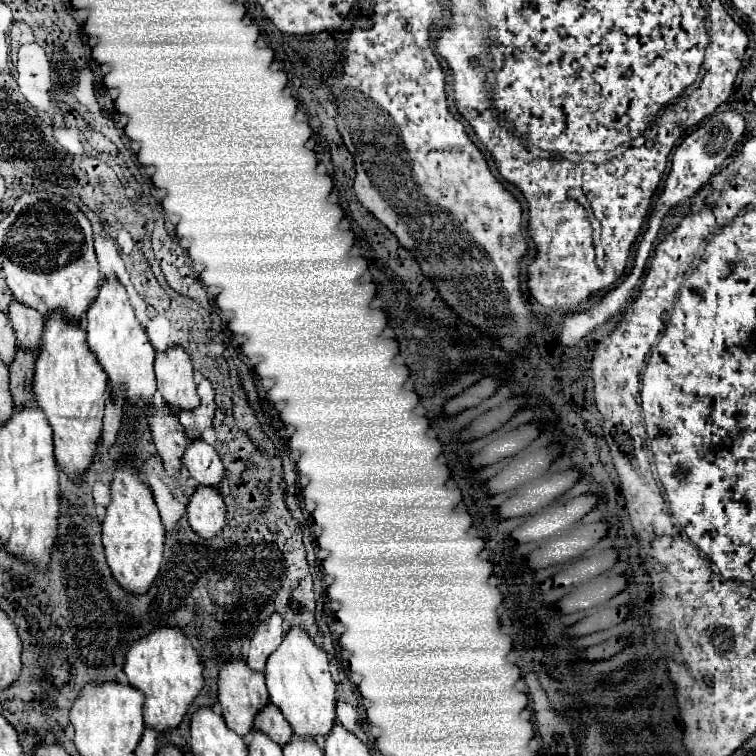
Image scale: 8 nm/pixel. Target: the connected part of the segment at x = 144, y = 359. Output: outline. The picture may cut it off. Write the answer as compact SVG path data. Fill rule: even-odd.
M117 278L101 280L97 298L91 302L85 318L87 318L89 348L97 354L103 370L107 372L111 390L119 392L119 386L123 384L125 404L129 404L129 406L153 404L153 396L157 390L155 374L153 374L155 350L135 318L135 310L129 302L129 294L127 294L125 286Z

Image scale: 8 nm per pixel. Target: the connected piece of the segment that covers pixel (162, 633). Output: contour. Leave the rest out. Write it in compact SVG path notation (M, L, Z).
M161 626L149 632L145 638L131 642L125 654L123 672L129 684L145 694L145 724L157 728L159 732L165 728L175 728L193 698L203 688L203 668L199 656L179 626Z

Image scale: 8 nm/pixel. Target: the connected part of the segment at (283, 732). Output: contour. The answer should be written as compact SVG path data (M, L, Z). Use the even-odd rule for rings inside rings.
M271 702L265 708L261 708L261 712L255 716L255 728L265 730L265 734L269 734L269 738L273 738L281 746L285 742L289 742L289 738L293 734L293 730L289 728L289 722L281 714L281 710Z

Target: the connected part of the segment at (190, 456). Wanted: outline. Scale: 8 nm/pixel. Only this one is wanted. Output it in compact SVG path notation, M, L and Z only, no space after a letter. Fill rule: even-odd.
M195 438L183 454L183 464L191 472L191 476L205 486L221 486L225 476L225 468L219 460L219 454L213 446L209 446L203 438Z

